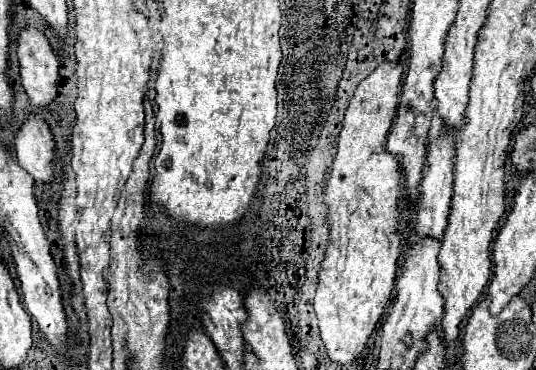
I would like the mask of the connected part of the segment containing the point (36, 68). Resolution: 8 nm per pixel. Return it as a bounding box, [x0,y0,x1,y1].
[17,28,59,110]

